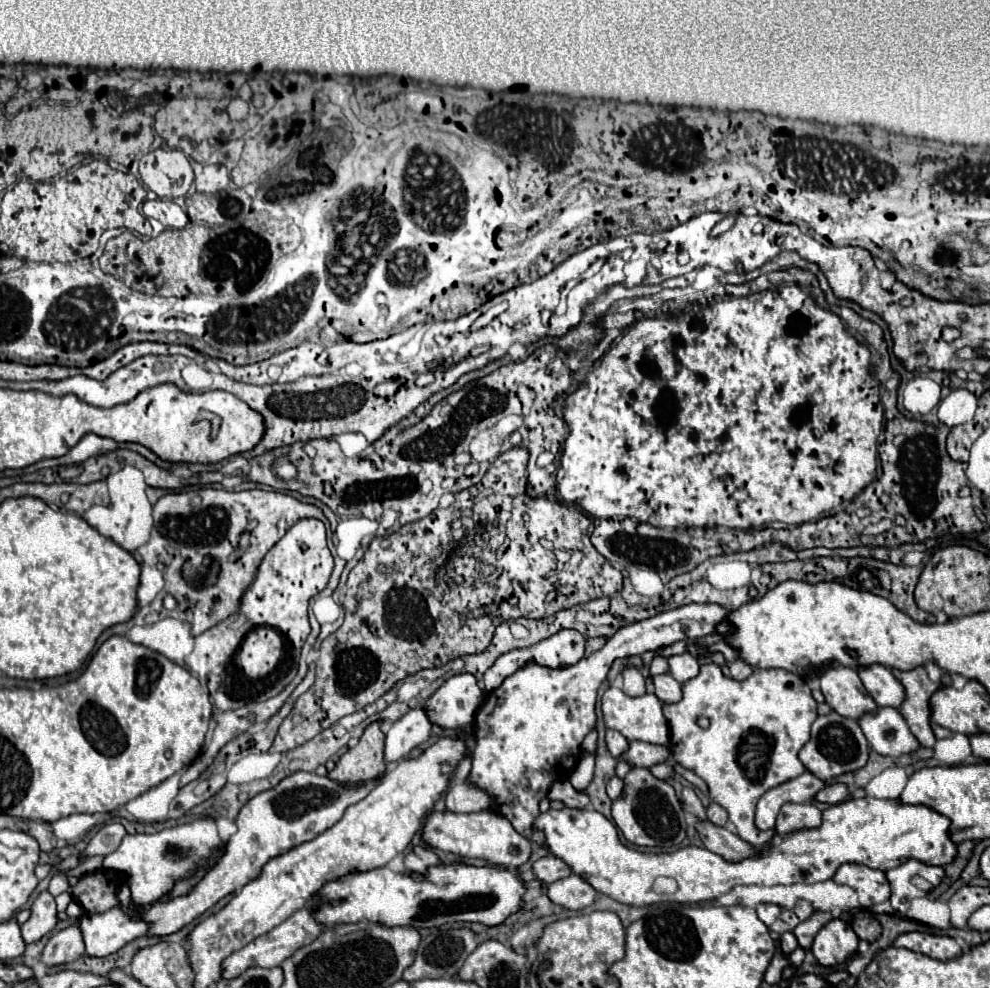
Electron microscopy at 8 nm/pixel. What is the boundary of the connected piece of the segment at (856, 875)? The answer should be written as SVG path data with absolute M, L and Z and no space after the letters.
M845 863L835 873L835 883L849 885L857 891L861 907L871 907L889 900L891 890L885 873L866 865Z

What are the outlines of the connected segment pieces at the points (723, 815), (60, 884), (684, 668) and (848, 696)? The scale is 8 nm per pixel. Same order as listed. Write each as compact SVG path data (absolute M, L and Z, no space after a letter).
M709 803L709 807L707 807L707 819L711 823L723 827L727 823L727 811L721 805L717 805L717 803Z
M57 871L52 876L48 891L53 895L53 897L56 897L63 892L67 892L69 888L70 886L68 884L67 873L63 871Z
M685 651L681 655L671 655L667 661L669 661L669 673L679 683L685 683L687 679L691 679L691 677L695 677L699 673L699 663L689 651Z
M853 667L827 669L821 675L821 693L833 711L849 719L859 719L863 713L877 709Z

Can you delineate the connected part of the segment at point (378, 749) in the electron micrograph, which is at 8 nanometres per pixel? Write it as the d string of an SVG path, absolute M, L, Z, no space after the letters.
M375 721L365 729L359 743L341 755L337 767L329 773L329 777L343 785L353 785L363 779L381 777L385 773L383 749L385 735L381 731L381 721Z

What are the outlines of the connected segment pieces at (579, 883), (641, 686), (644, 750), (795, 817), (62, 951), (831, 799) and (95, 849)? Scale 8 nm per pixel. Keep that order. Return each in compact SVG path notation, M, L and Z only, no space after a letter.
M569 875L565 879L559 879L547 887L547 897L565 909L579 911L587 905L591 905L597 897L597 891L585 883L579 875Z
M625 665L621 669L621 677L623 677L623 693L627 693L629 697L639 697L645 693L645 677L641 669Z
M629 741L629 749L625 751L625 755L621 755L621 759L627 761L629 765L647 767L647 769L669 761L669 757L671 753L665 745L653 745L645 741Z
M785 803L777 817L775 831L791 833L799 829L813 829L821 825L821 811L813 803Z
M69 925L67 929L57 931L49 939L41 955L41 961L47 967L51 967L51 965L61 965L61 963L71 963L83 953L85 953L85 941L81 939L81 929L79 925Z
M831 783L827 785L825 789L821 789L817 795L815 795L817 801L821 803L827 803L827 805L835 805L835 803L841 803L847 799L847 785L845 783Z
M109 823L109 825L103 825L95 835L93 835L91 841L89 841L85 850L81 853L83 859L89 859L89 857L106 856L109 853L113 853L121 839L125 837L125 827L121 823Z

